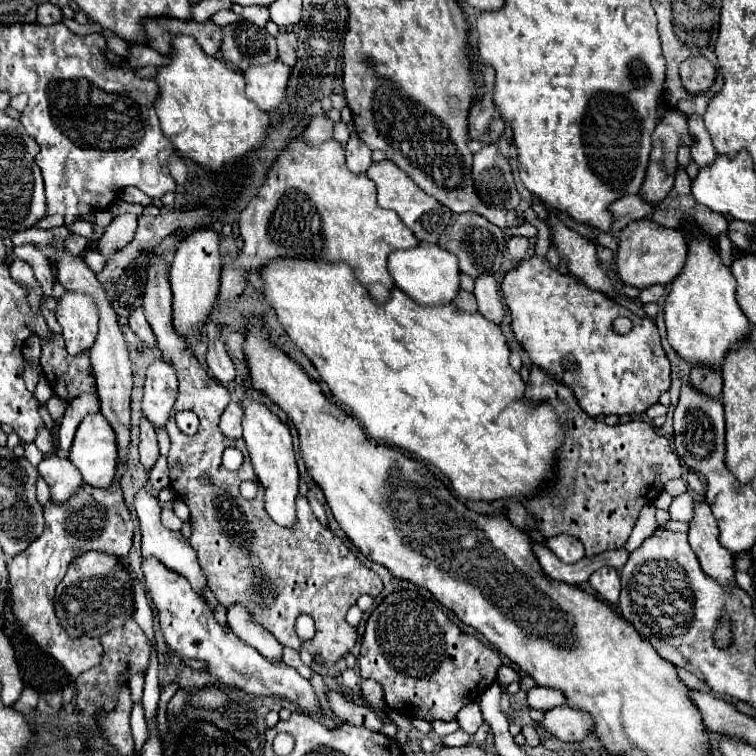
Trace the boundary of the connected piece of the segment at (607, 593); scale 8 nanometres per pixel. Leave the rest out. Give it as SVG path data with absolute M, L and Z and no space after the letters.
M598 569L590 577L590 585L606 603L616 603L620 595L620 577L616 569Z

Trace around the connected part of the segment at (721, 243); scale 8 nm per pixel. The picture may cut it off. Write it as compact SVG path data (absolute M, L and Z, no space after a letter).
M720 235L720 237L718 237L718 249L720 249L722 261L724 261L726 265L730 265L730 263L732 263L732 243L730 243L730 239L728 239L726 235Z

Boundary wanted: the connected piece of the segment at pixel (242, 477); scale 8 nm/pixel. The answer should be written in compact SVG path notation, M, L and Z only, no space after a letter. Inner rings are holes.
M160 259L150 261L150 269L148 269L148 281L146 281L146 297L144 297L144 313L146 319L158 339L158 347L162 349L162 357L166 357L166 361L170 361L176 369L180 387L178 387L178 399L172 407L172 415L166 423L166 431L170 435L170 453L168 453L168 465L170 465L170 485L176 491L176 495L188 505L190 509L190 525L192 525L192 535L190 535L190 545L198 555L198 563L200 569L204 571L206 583L210 587L210 591L216 595L216 599L224 605L230 607L232 603L242 603L260 625L264 625L278 641L280 645L292 647L292 649L306 649L310 655L320 655L324 663L336 663L340 657L344 657L358 641L358 631L356 627L346 623L346 611L356 603L356 599L360 595L380 595L382 591L382 581L380 577L370 571L346 545L344 541L330 531L328 527L324 527L312 513L310 503L304 495L298 495L296 499L296 525L294 527L280 527L272 521L272 517L266 513L264 509L264 489L262 485L258 485L258 495L252 501L246 501L240 497L240 483L242 481L256 481L254 475L254 467L250 463L248 451L246 451L246 443L244 439L228 439L220 433L218 429L218 417L222 415L222 411L226 409L226 405L230 403L230 393L224 385L220 385L214 377L210 377L194 359L192 349L186 349L186 345L182 345L182 341L178 341L178 335L174 333L172 327L172 291L170 291L170 283L168 283L168 271L166 271L166 263ZM178 411L194 411L200 419L200 427L196 431L196 435L184 435L174 421L174 413ZM234 445L244 453L244 465L238 471L228 471L222 465L222 451ZM210 473L212 475L212 483L210 485L200 485L200 475ZM308 613L314 623L316 623L316 635L308 641L302 641L296 635L296 619L298 615Z

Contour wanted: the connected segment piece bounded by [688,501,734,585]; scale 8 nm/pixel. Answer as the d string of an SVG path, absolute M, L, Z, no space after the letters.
M704 501L694 503L694 517L688 529L690 545L700 559L702 569L718 579L722 585L734 585L734 569L732 559L734 555L720 545L718 541L718 525L712 515L712 509Z

